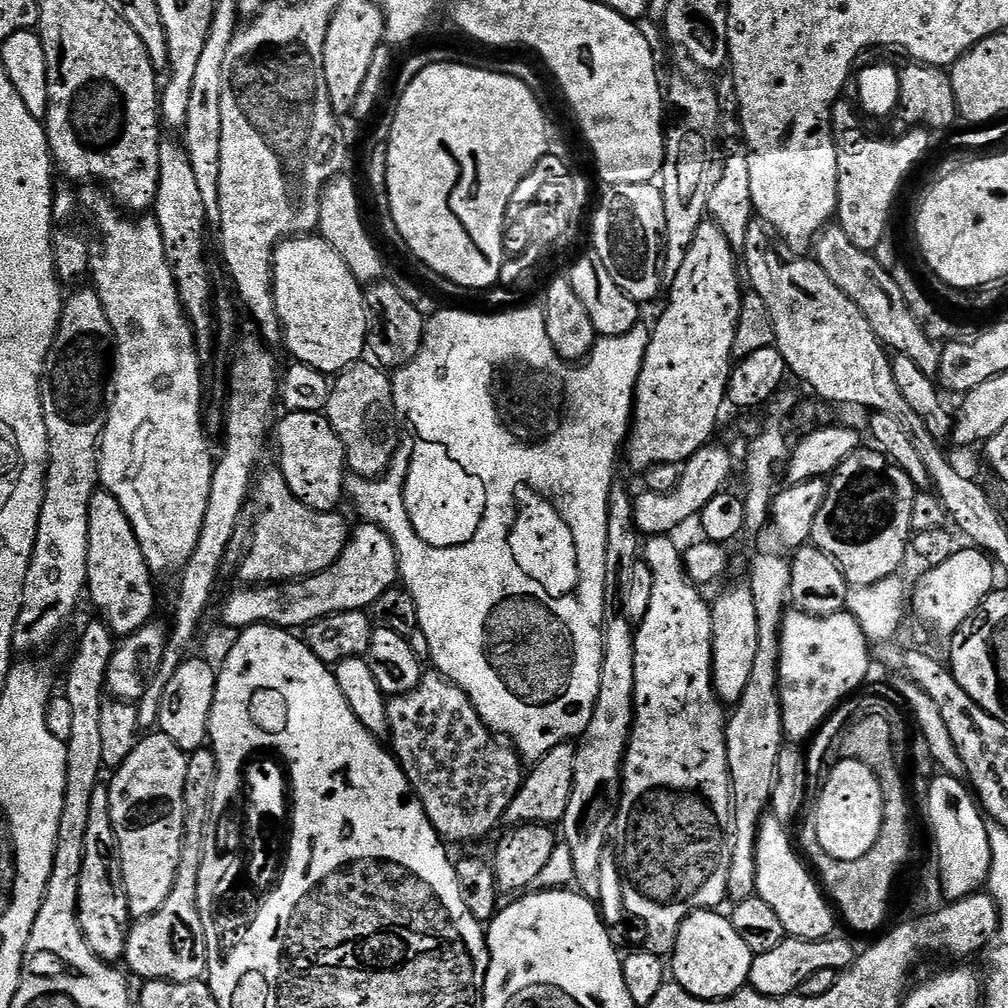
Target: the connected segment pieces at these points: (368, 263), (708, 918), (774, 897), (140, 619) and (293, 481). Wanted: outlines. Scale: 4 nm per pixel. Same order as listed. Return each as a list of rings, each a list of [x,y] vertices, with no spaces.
[[[341,174],[329,184],[324,185],[324,192],[320,195],[320,227],[318,229],[322,239],[335,250],[342,262],[359,280],[361,285],[371,286],[381,279],[384,272],[384,260],[376,249],[374,241],[368,237],[368,228],[364,225],[364,216],[360,213],[360,196],[356,193],[356,184]]]
[[[716,910],[690,913],[682,922],[676,935],[676,942],[670,949],[671,979],[681,984],[691,996],[697,996],[703,1000],[727,1000],[729,996],[733,996],[748,984],[748,975],[752,969],[753,954],[750,946],[742,942],[738,930],[734,930],[731,919],[727,915],[719,916],[720,914]]]
[[[761,819],[756,834],[755,895],[761,896],[766,906],[770,906],[774,914],[778,914],[778,919],[789,937],[798,940],[827,940],[835,933],[832,931],[836,928],[837,917],[834,915],[833,905],[826,899],[821,885],[798,855],[794,840],[792,844],[791,838],[788,837],[788,831],[785,825],[776,820]]]
[[[97,490],[89,500],[89,550],[87,565],[87,595],[97,608],[99,619],[117,637],[129,636],[153,619],[156,608],[156,588],[152,585],[154,573],[148,567],[138,546],[134,526],[118,506],[112,492]]]
[[[285,411],[284,417],[275,425],[274,432],[280,435],[280,461],[278,467],[286,486],[306,506],[319,512],[331,512],[336,503],[346,496],[346,461],[344,447],[330,426],[327,415],[319,412]]]

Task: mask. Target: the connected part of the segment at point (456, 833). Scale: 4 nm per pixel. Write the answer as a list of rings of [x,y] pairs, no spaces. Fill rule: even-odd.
[[[435,670],[425,671],[414,690],[388,700],[388,736],[392,740],[390,751],[406,774],[408,785],[445,842],[464,844],[490,835],[496,823],[504,820],[510,802],[524,783],[526,768],[520,765],[520,753],[512,746],[503,748],[492,729],[482,722],[466,693]]]

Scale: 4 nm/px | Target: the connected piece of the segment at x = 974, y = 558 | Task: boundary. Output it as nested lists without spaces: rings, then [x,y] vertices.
[[[975,546],[967,547],[961,547],[953,556],[946,558],[946,562],[931,565],[928,573],[917,582],[916,589],[910,592],[911,611],[913,608],[922,623],[929,624],[944,638],[951,637],[962,626],[962,622],[971,618],[977,606],[994,590],[995,584],[992,583],[998,577],[991,556]]]

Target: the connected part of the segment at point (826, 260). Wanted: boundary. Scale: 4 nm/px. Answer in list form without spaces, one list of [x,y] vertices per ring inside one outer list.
[[[832,222],[814,241],[814,259],[818,266],[822,266],[822,270],[826,270],[826,278],[830,278],[830,282],[834,282],[834,286],[838,286],[838,290],[842,290],[842,294],[846,294],[846,298],[850,298],[850,302],[862,310],[866,322],[870,322],[874,334],[885,349],[897,356],[910,358],[910,362],[914,362],[922,374],[935,377],[939,373],[941,349],[937,341],[923,332],[922,326],[907,308],[906,299],[891,271],[883,269],[873,253],[858,250],[858,246],[850,242],[846,230],[842,230],[839,223]]]

